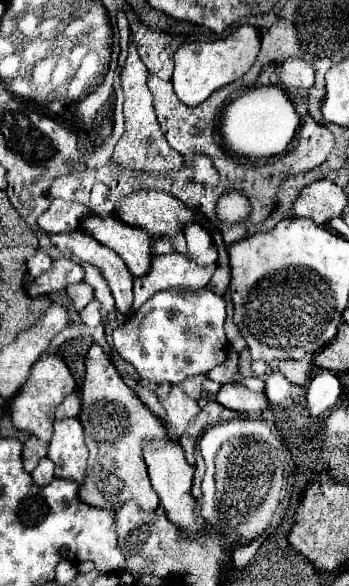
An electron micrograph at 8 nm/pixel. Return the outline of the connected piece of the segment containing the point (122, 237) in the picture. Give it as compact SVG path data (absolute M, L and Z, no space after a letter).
M89 216L81 222L83 230L93 236L99 244L115 250L133 276L145 276L151 268L151 240L139 228L127 226L125 222L117 220L115 216L99 218Z

